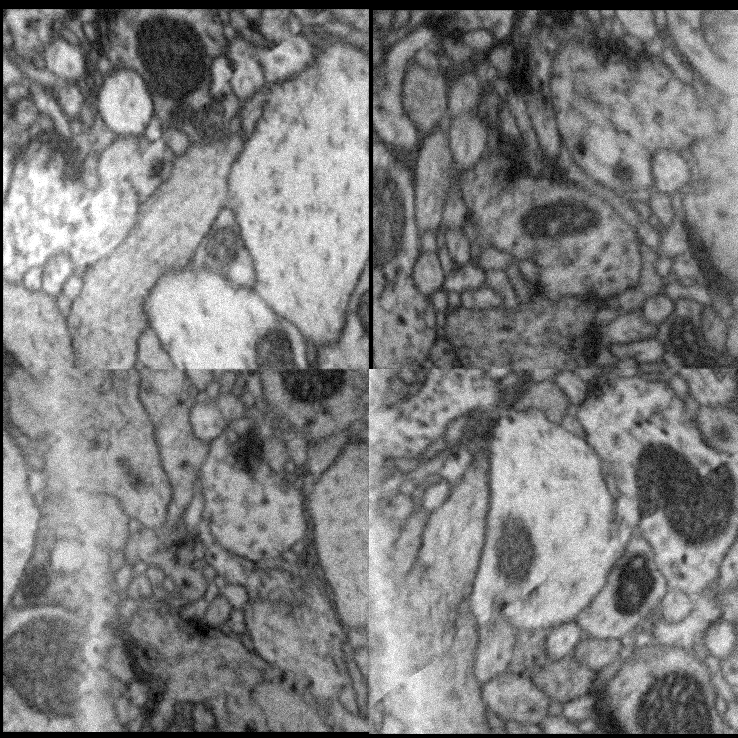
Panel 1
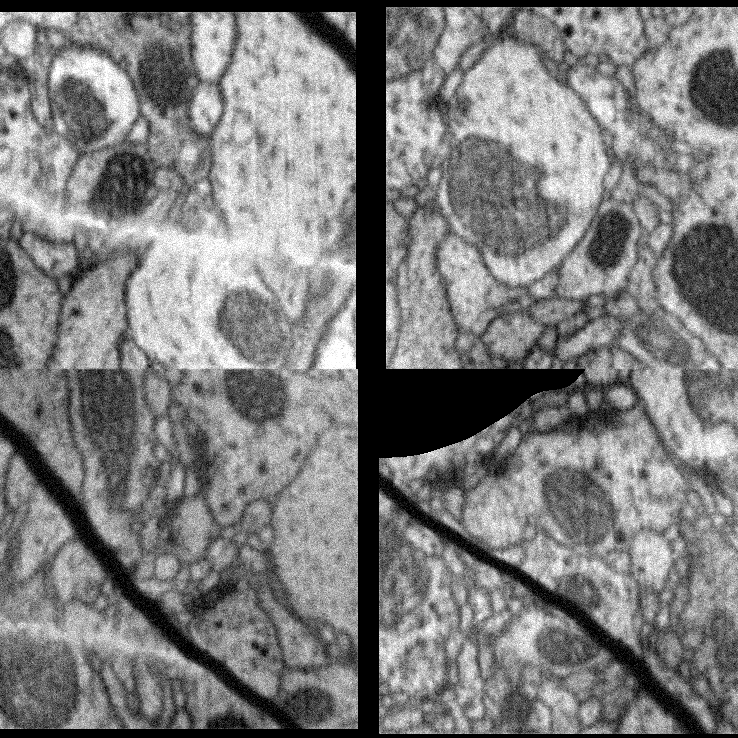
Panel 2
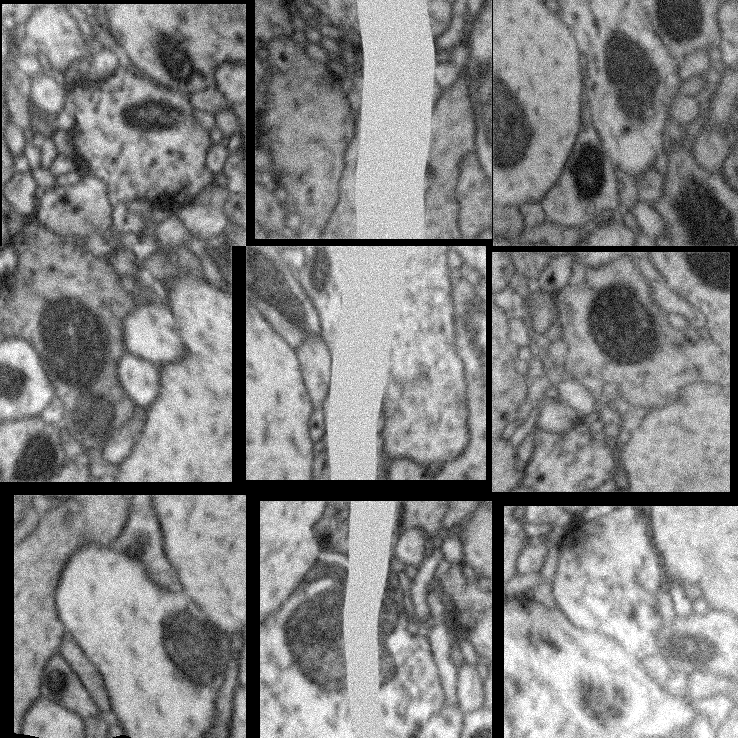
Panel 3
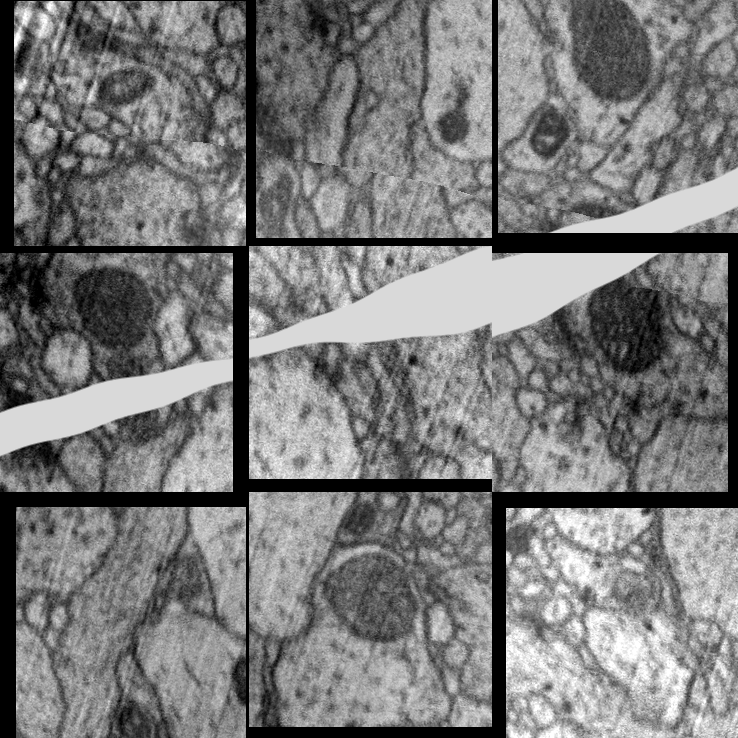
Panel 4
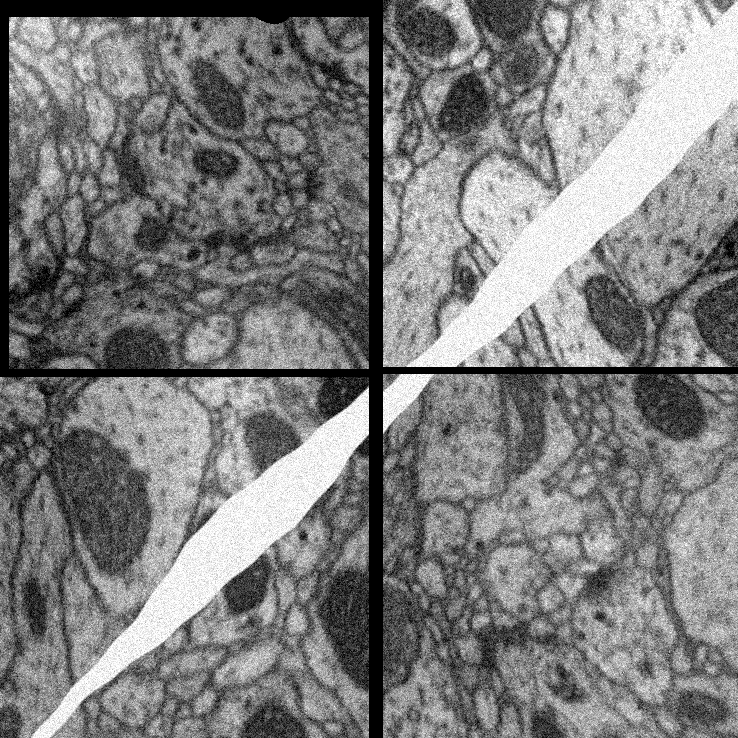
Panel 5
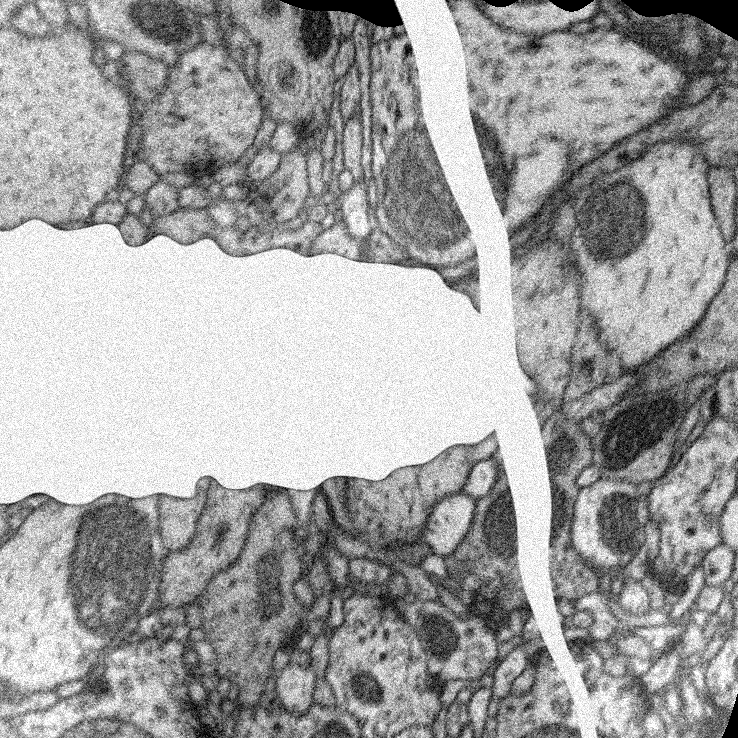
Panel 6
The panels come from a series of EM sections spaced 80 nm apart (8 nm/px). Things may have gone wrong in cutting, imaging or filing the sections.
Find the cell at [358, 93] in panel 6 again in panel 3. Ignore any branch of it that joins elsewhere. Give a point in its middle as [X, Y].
[470, 689]

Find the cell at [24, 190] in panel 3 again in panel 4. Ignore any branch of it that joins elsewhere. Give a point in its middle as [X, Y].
[39, 135]

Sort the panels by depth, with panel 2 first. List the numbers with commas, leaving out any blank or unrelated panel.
2, 6, 5, 3, 1, 4

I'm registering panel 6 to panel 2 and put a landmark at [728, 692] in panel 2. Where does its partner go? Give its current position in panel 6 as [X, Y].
[288, 521]

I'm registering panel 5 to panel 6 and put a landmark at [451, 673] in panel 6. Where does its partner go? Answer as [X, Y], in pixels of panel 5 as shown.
[128, 210]

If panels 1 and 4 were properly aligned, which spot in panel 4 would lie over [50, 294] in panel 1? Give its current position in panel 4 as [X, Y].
[33, 618]

